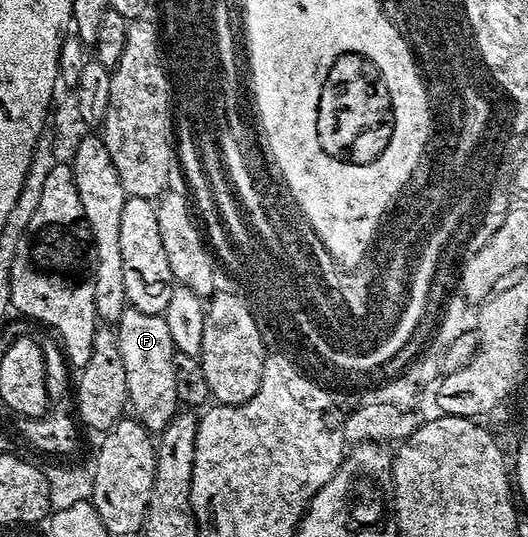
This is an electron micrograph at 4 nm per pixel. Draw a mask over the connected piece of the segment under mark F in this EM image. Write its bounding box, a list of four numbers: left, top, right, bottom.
[115,307,181,435]

